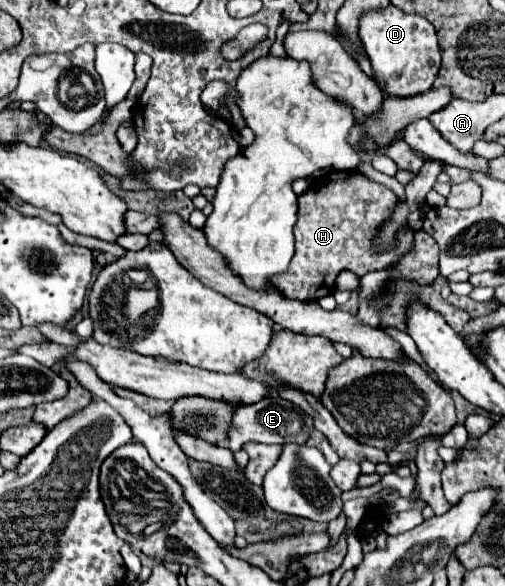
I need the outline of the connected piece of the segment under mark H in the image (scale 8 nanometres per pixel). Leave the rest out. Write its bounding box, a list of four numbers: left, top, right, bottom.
[273,171,413,301]

